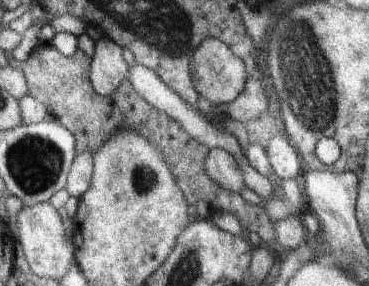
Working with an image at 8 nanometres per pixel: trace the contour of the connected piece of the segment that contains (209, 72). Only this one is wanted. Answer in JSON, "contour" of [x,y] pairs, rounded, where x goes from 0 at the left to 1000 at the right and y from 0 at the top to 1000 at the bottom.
{"contour":[[[588,133],[553,136],[520,185],[518,259],[531,315],[569,364],[626,360],[664,311],[664,227],[648,199],[631,192],[621,157]]]}

